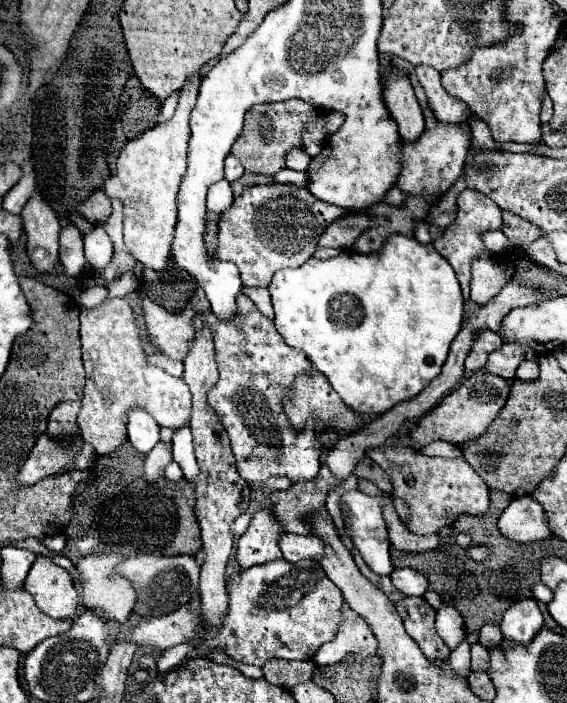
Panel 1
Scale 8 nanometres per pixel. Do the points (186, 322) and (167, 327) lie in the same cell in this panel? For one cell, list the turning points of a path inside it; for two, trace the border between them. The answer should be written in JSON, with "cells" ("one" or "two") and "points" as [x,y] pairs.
{"cells":"one","points":[[176,324]]}

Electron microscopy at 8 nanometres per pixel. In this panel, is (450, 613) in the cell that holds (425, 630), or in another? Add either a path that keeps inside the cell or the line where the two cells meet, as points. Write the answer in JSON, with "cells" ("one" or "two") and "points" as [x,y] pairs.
{"cells":"two","points":[[436,609],[436,630],[439,636],[442,637],[442,640],[444,640],[444,642],[451,648],[451,651]]}

